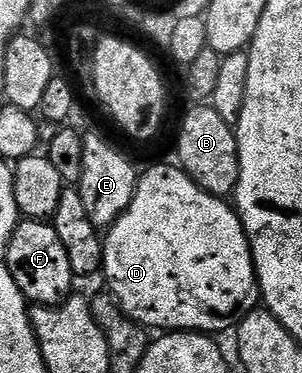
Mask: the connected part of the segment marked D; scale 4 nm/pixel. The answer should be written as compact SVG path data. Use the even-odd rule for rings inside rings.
M156 165L153 169L146 170L145 173L143 170L139 174L130 207L126 207L123 215L112 224L111 229L107 230L106 236L103 238L104 264L102 266L102 277L108 280L107 292L115 297L116 302L120 304L120 308L124 310L128 317L149 330L195 331L205 335L217 335L216 333L224 333L227 329L228 332L235 330L244 314L252 312L262 301L260 285L256 282L256 268L252 262L252 252L248 246L248 236L244 234L244 225L240 221L240 214L227 200L210 195L205 189L198 188L189 179L183 168L173 165Z

